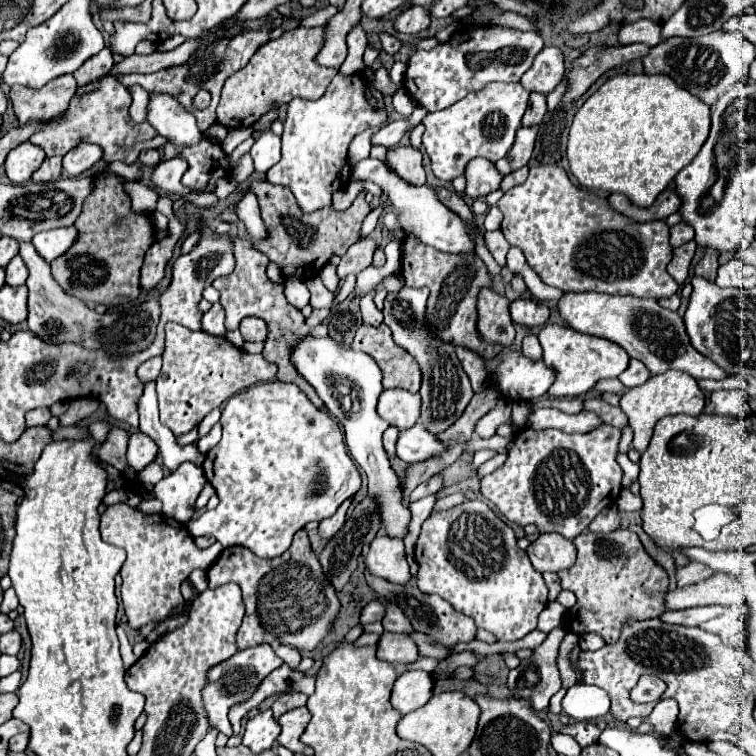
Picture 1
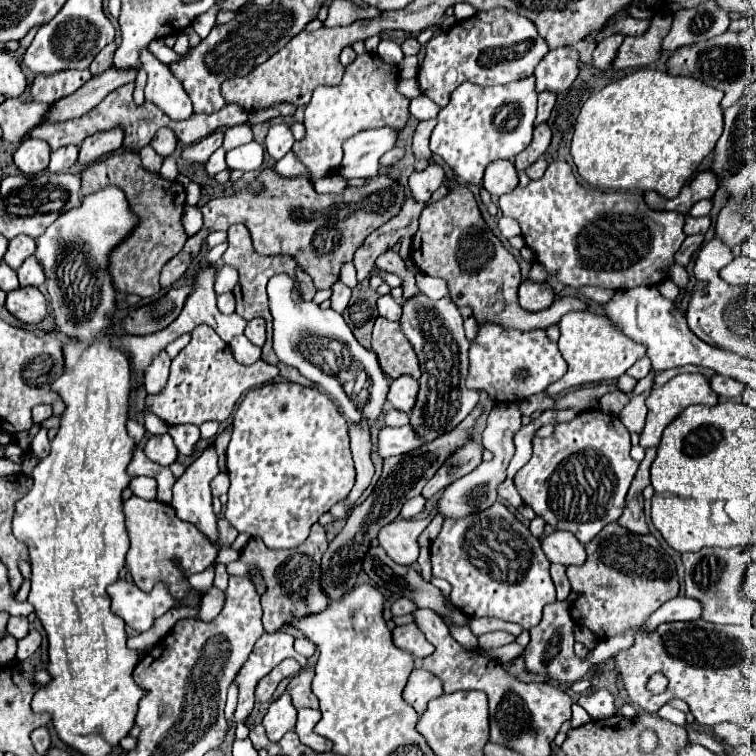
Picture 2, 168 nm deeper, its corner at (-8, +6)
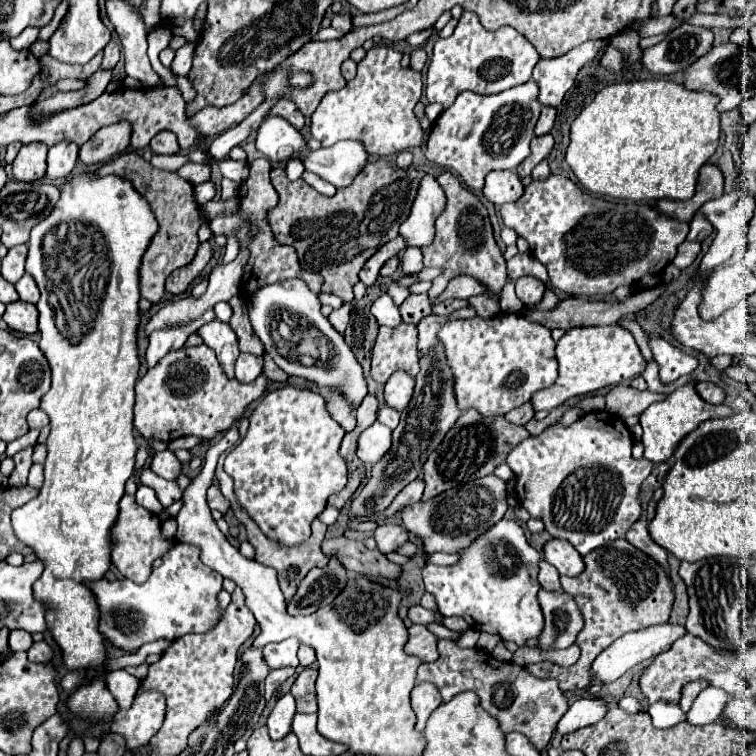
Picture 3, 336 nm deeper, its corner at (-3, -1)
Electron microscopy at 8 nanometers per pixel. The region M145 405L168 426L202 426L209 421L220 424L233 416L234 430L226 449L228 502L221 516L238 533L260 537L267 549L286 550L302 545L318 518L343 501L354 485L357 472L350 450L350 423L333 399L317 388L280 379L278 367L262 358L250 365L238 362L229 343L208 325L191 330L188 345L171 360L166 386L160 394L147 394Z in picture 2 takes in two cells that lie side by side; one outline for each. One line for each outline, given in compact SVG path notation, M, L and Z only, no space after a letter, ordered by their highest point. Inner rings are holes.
M203 324L191 330L191 338L188 345L183 347L174 360L171 360L166 386L164 386L160 394L147 394L145 405L147 411L155 413L168 426L181 424L202 426L204 422L209 421L217 421L220 424L233 416L237 404L247 391L277 379L280 379L280 376L276 365L267 363L262 358L258 358L254 364L250 365L238 362L232 350L230 350L229 343L225 343L214 332L214 329Z
M273 380L247 391L233 412L232 439L226 449L228 502L221 516L238 533L260 537L270 550L294 549L306 541L318 518L350 493L357 476L349 443L350 423L333 399L317 388Z

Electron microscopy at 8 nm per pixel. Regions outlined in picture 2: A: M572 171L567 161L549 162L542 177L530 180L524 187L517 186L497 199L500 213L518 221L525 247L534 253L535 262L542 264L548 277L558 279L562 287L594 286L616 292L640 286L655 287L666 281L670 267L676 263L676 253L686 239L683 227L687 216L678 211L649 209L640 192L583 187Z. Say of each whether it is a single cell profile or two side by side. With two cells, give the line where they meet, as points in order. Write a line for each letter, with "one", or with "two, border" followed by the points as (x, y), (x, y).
A: one

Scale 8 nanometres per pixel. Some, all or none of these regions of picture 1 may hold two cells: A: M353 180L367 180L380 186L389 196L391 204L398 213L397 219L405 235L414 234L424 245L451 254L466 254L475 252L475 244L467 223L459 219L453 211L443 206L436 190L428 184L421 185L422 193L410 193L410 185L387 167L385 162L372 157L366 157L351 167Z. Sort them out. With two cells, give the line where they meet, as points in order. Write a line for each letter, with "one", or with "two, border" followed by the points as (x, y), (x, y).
A: one

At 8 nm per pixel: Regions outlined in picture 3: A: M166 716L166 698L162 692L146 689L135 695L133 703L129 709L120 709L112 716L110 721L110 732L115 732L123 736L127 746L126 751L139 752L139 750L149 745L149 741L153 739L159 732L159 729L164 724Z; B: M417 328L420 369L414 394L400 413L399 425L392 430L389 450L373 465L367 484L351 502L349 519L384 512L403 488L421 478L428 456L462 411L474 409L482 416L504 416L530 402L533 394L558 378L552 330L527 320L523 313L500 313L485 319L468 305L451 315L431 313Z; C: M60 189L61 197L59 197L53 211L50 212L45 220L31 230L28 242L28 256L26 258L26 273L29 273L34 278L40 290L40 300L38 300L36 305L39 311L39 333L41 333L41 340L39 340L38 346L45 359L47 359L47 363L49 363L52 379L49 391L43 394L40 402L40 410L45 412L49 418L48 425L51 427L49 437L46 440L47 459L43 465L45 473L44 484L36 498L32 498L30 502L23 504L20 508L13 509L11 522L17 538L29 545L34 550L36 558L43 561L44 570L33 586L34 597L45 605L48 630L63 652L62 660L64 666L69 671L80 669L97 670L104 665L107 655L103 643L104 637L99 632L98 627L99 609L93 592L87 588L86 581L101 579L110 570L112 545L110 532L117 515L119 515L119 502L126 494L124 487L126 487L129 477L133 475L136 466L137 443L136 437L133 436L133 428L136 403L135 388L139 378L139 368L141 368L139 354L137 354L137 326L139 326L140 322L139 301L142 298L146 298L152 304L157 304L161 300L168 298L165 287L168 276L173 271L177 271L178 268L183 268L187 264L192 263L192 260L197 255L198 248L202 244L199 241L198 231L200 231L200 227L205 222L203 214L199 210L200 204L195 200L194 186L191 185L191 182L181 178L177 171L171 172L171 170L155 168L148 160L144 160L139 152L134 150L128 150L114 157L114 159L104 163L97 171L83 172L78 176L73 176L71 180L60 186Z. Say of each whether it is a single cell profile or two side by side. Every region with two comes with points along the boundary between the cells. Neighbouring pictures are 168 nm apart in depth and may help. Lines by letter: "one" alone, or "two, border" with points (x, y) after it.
A: one
B: two, border (477, 316), (451, 317), (436, 331), (436, 339), (452, 374), (453, 398), (462, 410)
C: two, border (95, 172), (128, 179), (147, 200), (159, 224), (141, 259), (139, 288), (142, 297)

